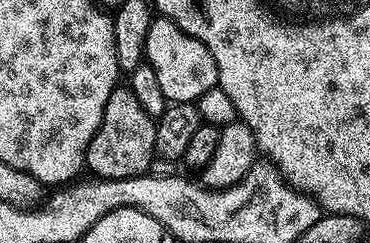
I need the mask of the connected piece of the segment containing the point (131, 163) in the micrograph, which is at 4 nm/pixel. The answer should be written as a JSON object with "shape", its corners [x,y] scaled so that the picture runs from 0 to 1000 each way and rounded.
{"shape":[[[322,350],[308,362],[303,399],[292,407],[292,432],[281,457],[276,510],[259,547],[259,564],[249,564],[249,580],[232,617],[232,687],[246,724],[268,737],[332,737],[335,728],[368,728],[370,720],[397,716],[408,700],[405,667],[419,667],[422,597],[422,490],[389,449],[389,432],[351,374],[349,354]]]}

